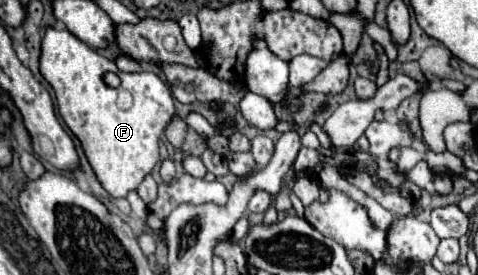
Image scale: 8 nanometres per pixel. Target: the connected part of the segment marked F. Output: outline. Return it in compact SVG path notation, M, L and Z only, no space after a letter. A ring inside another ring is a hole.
M51 26L45 28L41 44L41 74L53 86L59 114L79 138L103 188L115 198L125 198L159 160L159 136L175 114L169 86L153 72L121 72L113 60L91 50L91 46L77 40L69 30L57 30ZM107 72L115 72L121 78L119 88L111 88L103 82ZM121 90L129 90L133 96L133 104L127 110L117 106L117 94Z

